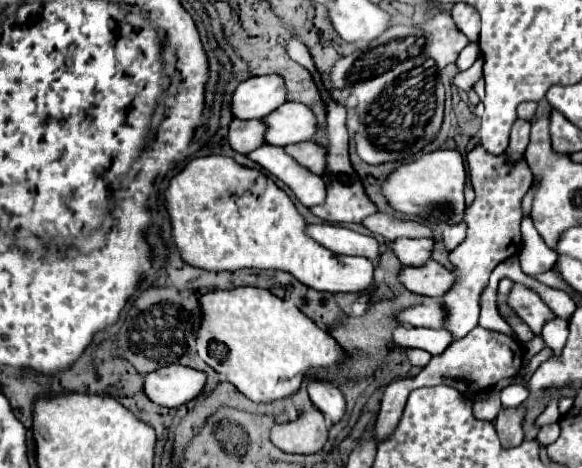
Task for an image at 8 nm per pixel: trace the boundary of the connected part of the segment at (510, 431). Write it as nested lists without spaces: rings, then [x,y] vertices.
[[[518,405],[512,409],[506,409],[506,407],[500,409],[494,423],[496,423],[496,431],[498,431],[498,437],[500,437],[504,447],[516,447],[522,443],[522,439],[524,439],[524,431],[522,431],[524,415],[526,415],[524,405]]]

